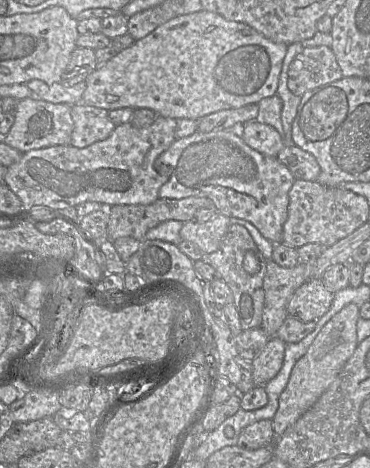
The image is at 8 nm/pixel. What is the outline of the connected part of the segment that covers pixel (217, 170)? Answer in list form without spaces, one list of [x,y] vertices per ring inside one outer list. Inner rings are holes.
[[[236,129],[197,130],[188,137],[176,139],[156,158],[154,168],[168,177],[159,189],[160,199],[208,198],[217,214],[250,222],[274,244],[282,241],[283,225],[288,218],[289,191],[296,178],[276,157],[249,147]]]

